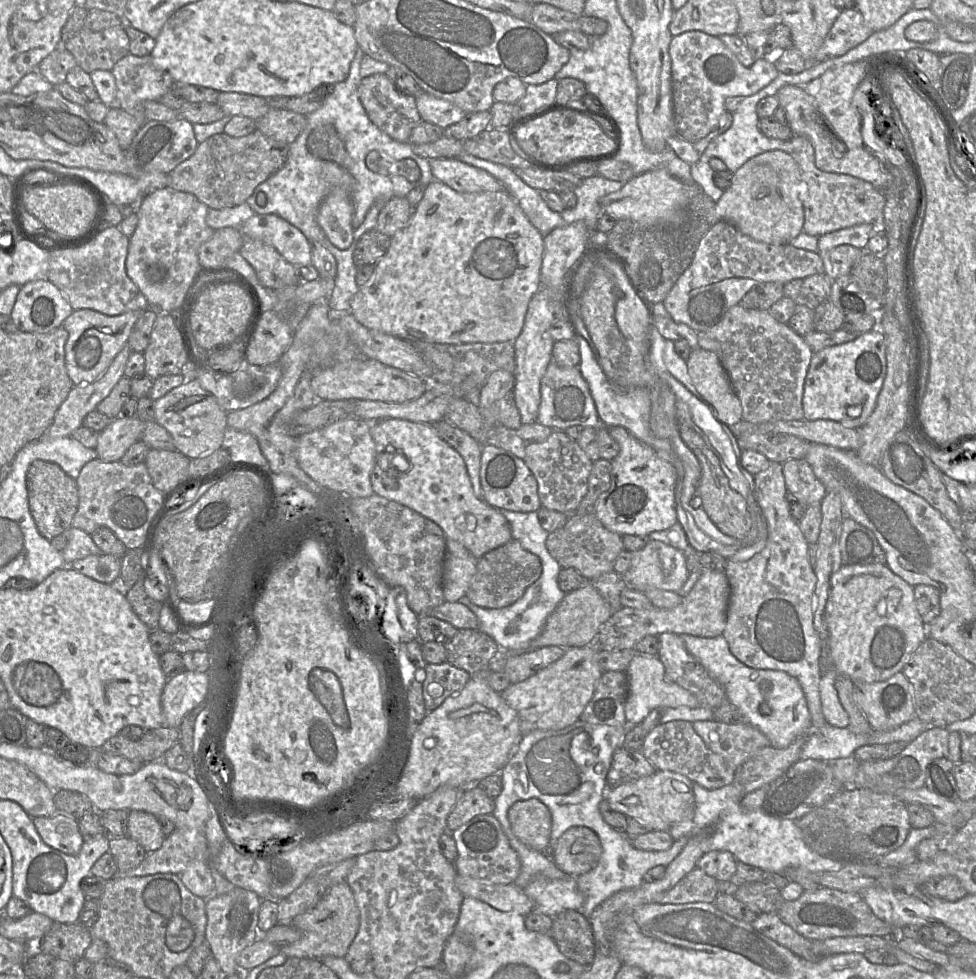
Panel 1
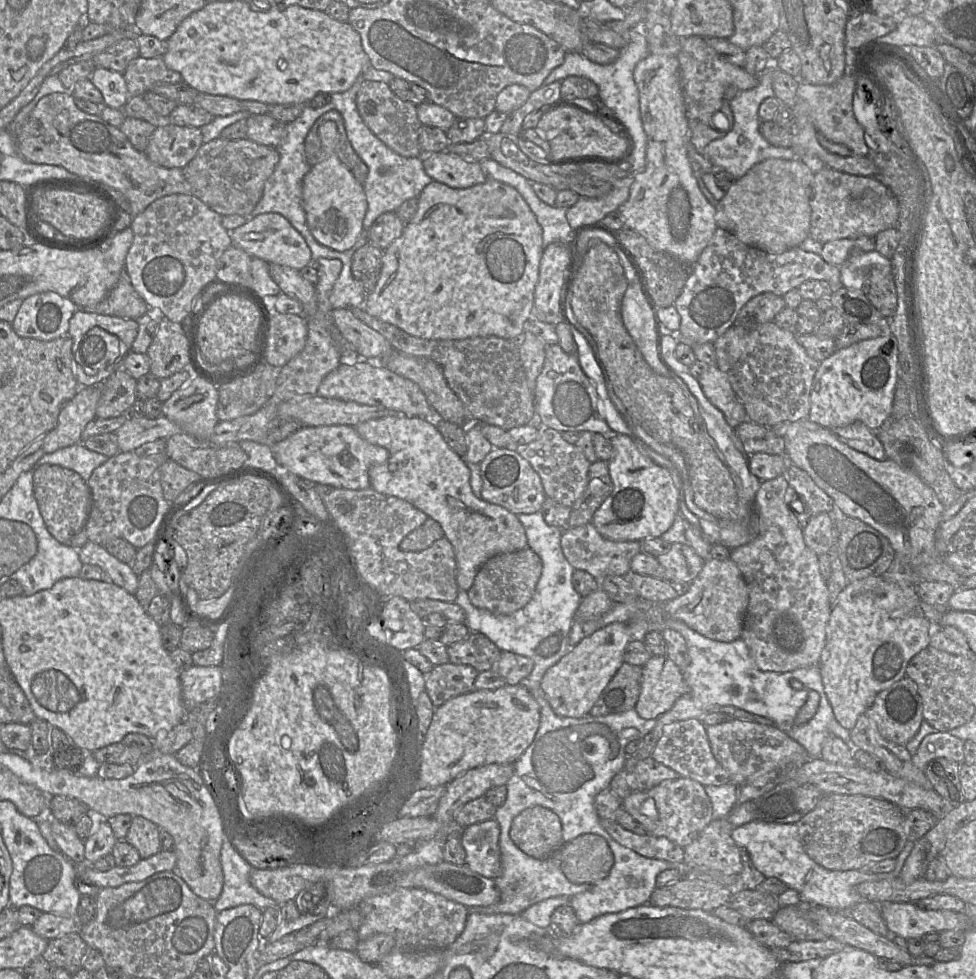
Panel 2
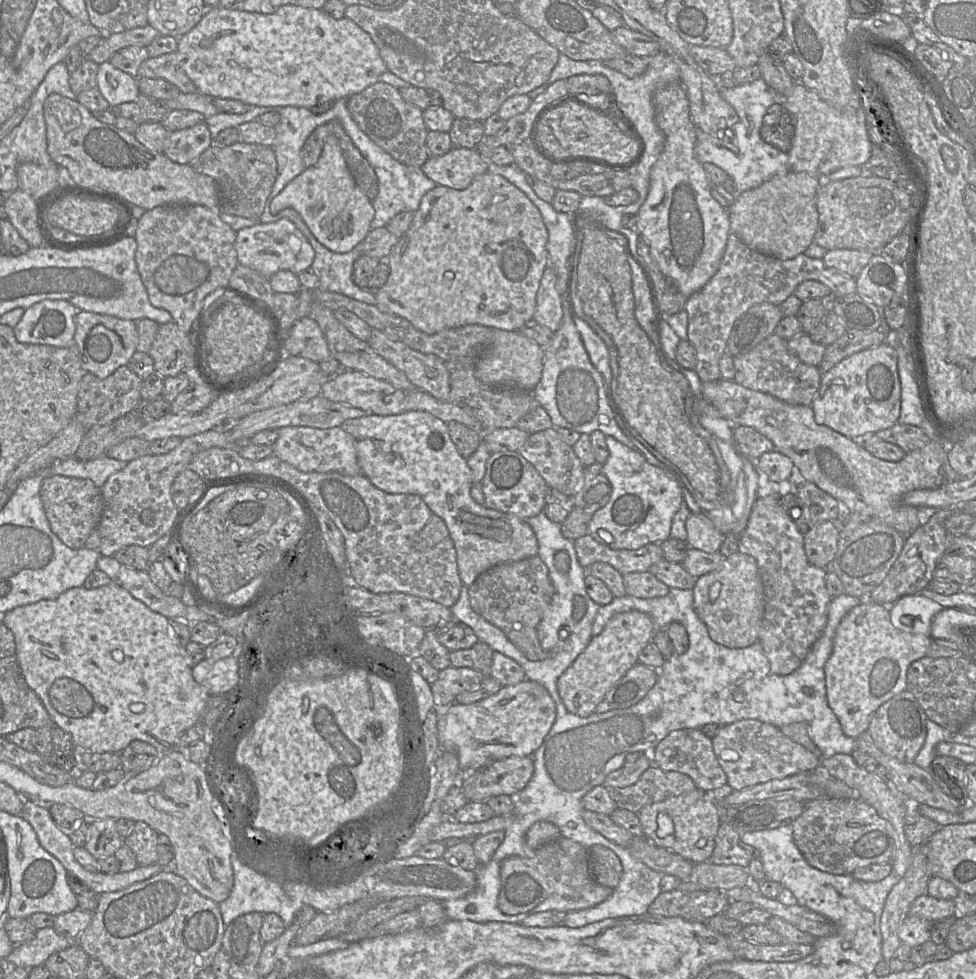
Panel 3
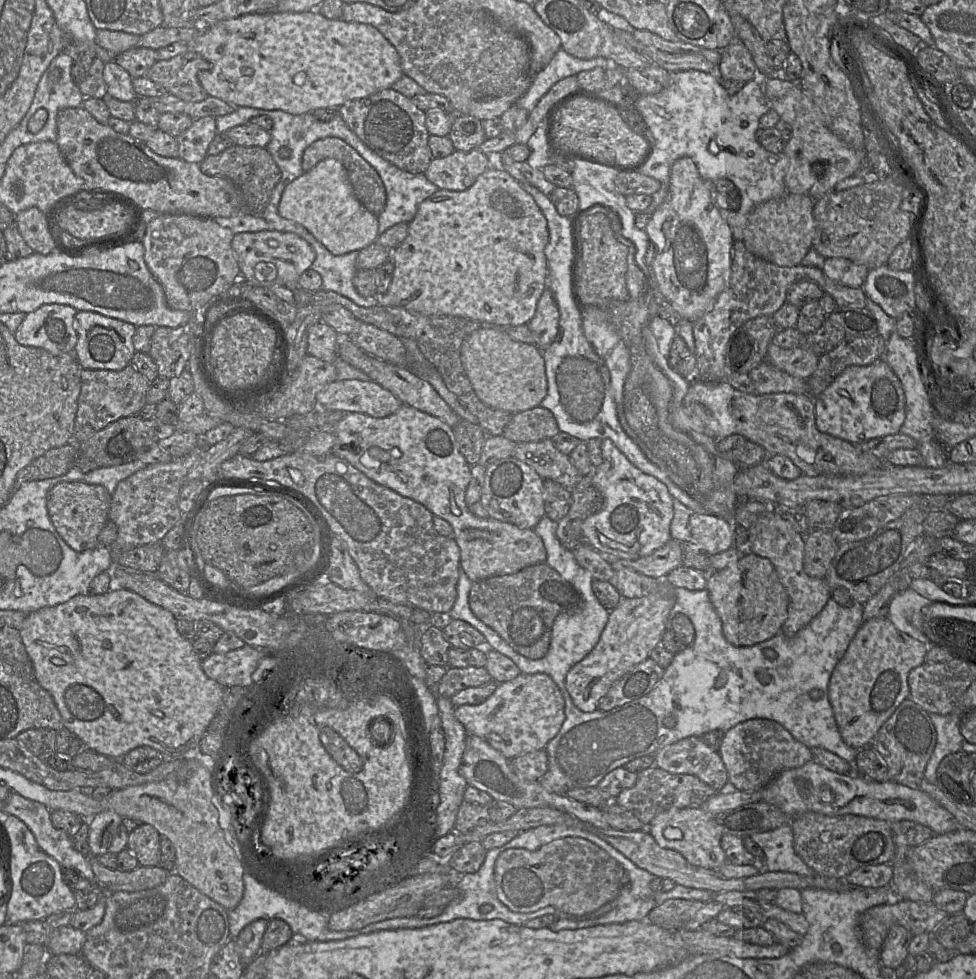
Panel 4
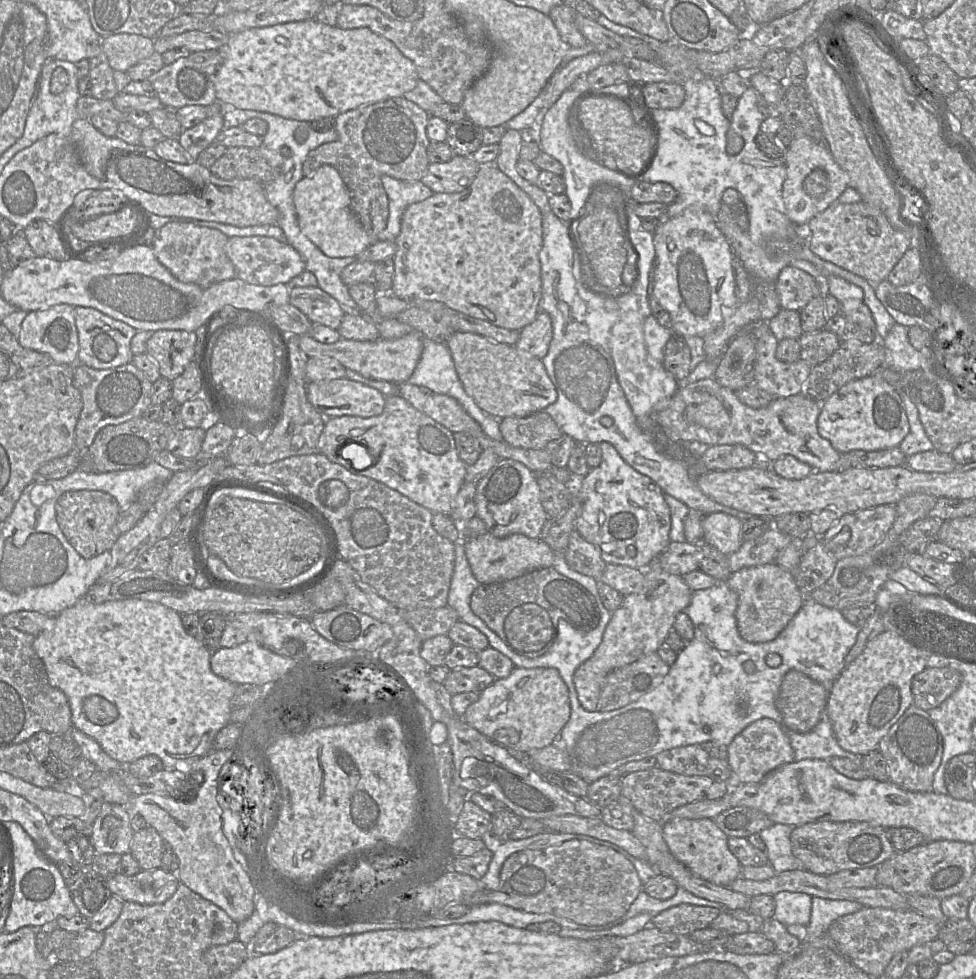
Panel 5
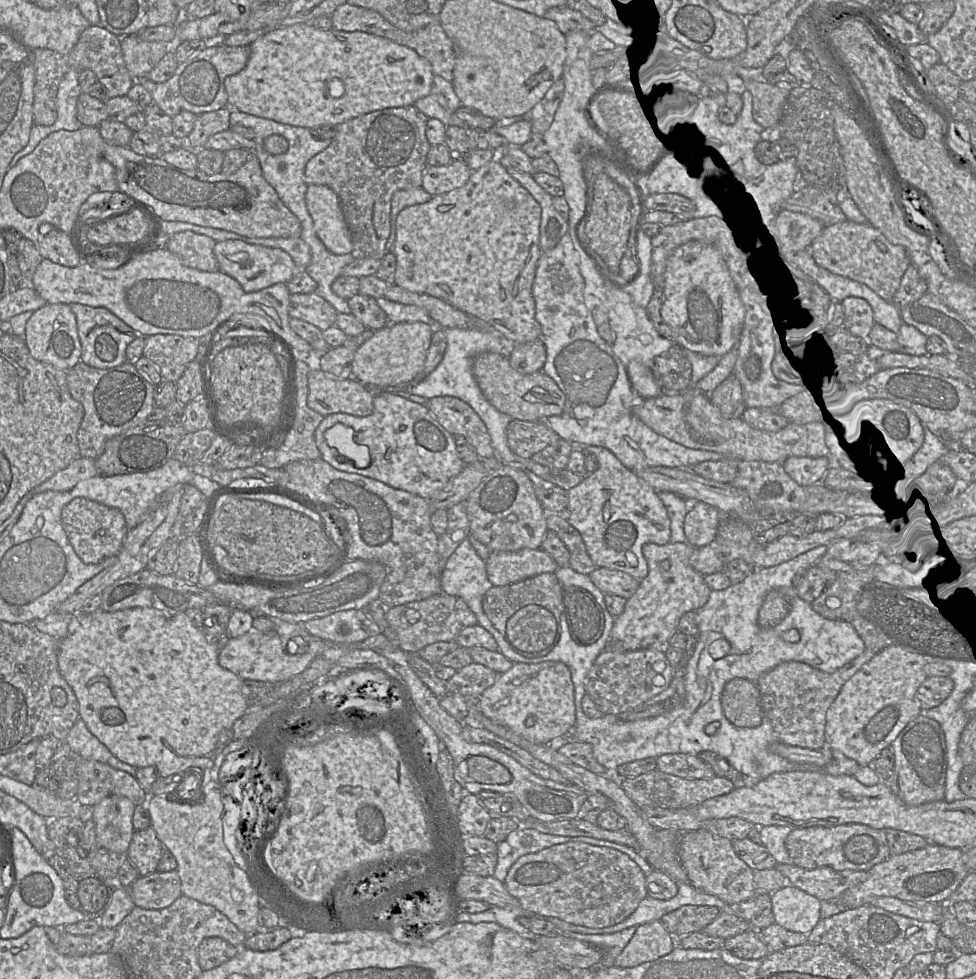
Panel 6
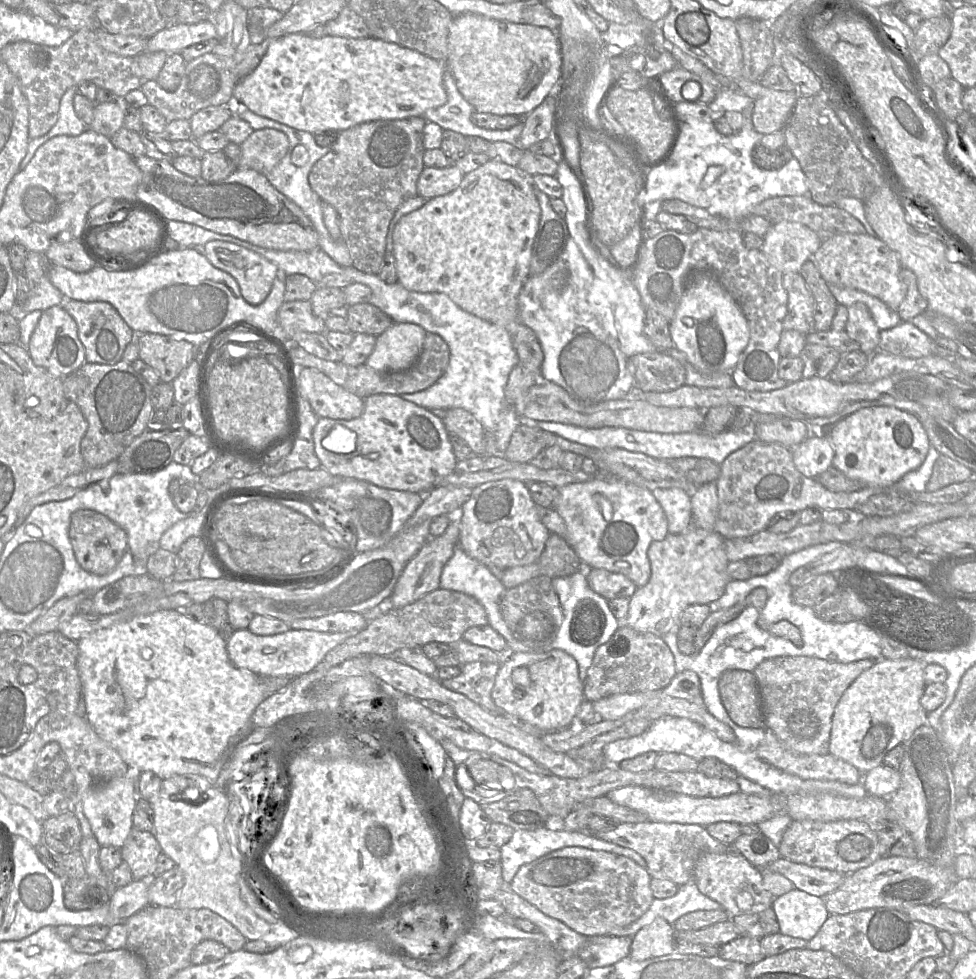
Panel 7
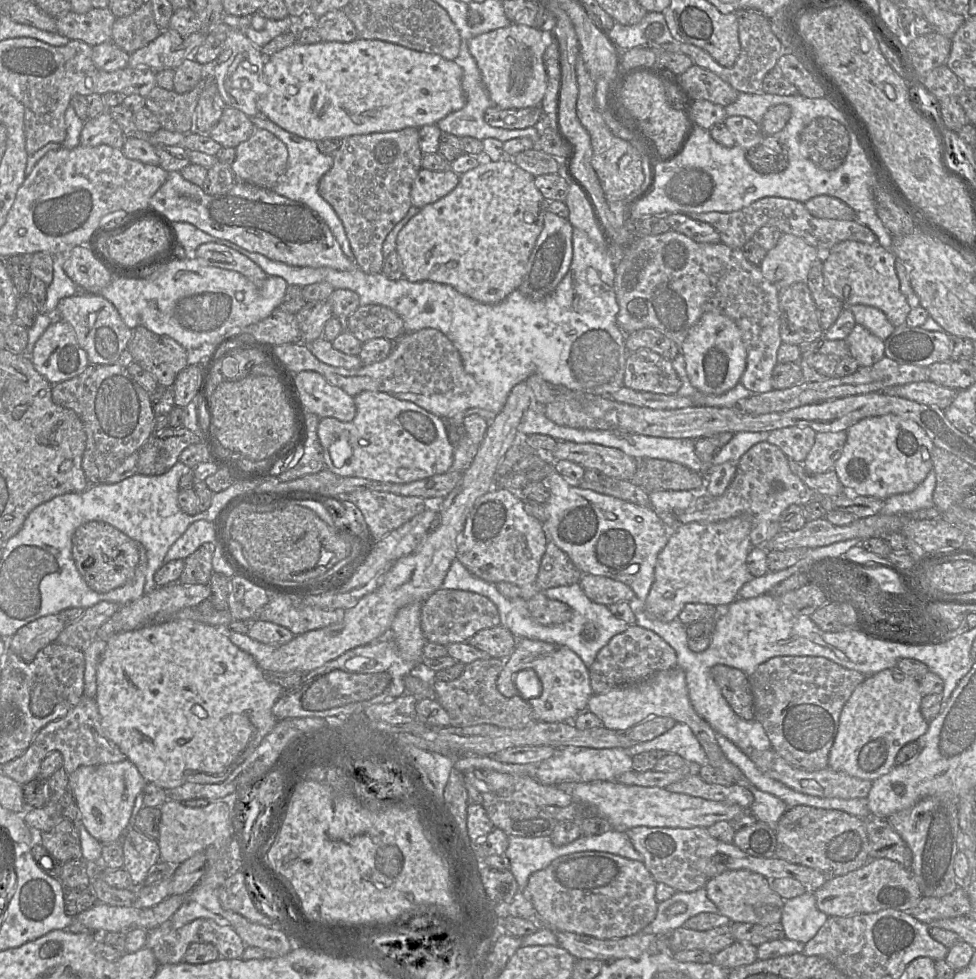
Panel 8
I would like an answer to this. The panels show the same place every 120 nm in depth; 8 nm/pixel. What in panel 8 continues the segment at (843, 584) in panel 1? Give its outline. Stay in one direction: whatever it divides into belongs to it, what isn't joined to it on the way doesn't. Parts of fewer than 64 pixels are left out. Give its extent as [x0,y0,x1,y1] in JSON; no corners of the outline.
[828,667,929,781]

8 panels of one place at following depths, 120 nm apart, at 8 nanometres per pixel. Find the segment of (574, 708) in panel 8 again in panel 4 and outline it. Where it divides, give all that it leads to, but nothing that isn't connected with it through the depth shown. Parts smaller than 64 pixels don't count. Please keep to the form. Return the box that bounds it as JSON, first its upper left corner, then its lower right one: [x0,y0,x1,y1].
[454,673,566,760]

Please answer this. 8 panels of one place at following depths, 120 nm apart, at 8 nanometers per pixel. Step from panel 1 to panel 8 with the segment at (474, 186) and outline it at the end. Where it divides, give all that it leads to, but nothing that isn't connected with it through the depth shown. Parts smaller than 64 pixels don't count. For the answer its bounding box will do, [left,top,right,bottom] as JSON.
[411,168,460,208]

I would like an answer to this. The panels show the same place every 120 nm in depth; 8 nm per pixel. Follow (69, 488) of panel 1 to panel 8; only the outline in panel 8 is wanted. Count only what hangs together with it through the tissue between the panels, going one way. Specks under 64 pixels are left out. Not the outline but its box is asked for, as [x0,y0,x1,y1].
[72,521,139,593]

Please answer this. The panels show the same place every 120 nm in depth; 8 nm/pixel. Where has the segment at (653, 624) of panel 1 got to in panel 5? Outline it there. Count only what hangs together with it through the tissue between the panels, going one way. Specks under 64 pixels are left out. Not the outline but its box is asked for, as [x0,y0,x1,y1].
[725,562,804,643]

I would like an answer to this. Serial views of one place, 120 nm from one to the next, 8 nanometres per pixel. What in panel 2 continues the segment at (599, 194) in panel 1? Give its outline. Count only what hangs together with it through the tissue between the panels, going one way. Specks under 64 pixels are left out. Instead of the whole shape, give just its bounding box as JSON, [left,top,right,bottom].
[566,175,634,231]

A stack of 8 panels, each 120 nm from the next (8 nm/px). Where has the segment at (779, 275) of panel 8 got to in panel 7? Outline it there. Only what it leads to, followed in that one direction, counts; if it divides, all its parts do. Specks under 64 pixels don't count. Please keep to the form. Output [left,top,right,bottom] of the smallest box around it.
[761,221,821,274]

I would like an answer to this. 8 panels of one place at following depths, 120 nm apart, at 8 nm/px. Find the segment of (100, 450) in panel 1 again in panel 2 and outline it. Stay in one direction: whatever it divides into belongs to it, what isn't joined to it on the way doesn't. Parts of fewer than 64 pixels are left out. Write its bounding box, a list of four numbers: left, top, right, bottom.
[115,416,183,452]

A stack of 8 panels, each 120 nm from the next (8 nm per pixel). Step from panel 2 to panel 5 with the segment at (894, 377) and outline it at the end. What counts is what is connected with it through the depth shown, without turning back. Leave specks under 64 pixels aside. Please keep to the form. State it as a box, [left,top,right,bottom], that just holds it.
[818,376,910,454]

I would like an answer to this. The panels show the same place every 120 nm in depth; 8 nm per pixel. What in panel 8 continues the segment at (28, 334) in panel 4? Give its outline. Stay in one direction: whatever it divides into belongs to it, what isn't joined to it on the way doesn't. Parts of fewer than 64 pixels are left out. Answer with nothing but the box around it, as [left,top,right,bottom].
[30,318,90,385]

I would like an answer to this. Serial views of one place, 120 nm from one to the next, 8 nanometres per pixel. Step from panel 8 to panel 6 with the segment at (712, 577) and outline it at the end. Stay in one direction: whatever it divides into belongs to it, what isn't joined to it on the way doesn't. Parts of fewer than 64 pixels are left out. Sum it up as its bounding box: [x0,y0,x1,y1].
[610,542,710,650]

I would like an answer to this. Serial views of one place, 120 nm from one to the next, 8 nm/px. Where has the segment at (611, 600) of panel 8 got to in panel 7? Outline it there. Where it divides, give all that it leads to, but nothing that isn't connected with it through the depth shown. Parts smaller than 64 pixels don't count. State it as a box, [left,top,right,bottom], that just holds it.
[586,569,637,601]

